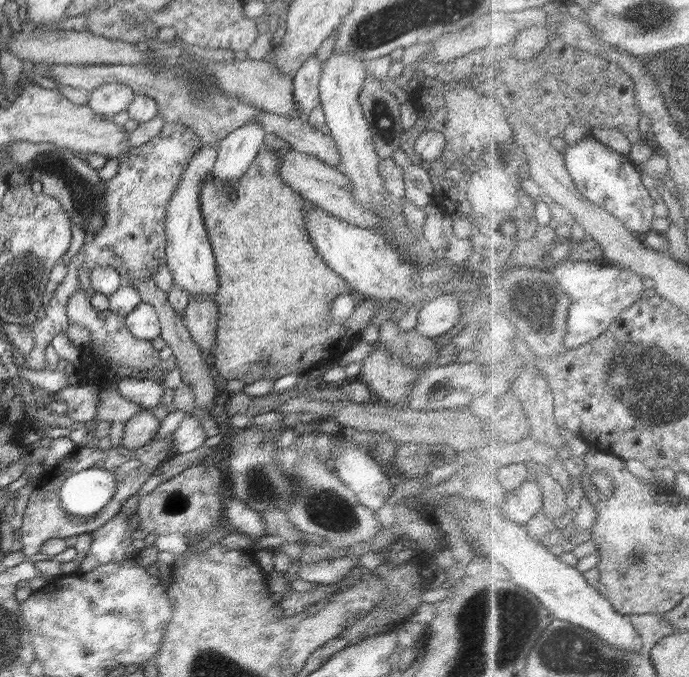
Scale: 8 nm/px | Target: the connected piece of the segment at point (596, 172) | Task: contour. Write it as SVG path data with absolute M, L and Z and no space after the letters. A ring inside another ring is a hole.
M598 138L579 140L568 146L564 153L579 190L591 202L608 209L637 234L654 231L654 220L657 218L654 210L656 202L650 190L646 188L642 174L636 168L637 165L629 156L602 144Z

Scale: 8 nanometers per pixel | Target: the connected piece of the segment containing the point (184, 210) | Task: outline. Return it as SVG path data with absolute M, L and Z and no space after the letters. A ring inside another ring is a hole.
M219 142L202 146L195 151L188 168L182 173L178 185L175 187L175 194L169 199L166 206L166 264L172 273L173 283L188 291L189 297L198 295L218 295L218 272L216 272L215 256L204 225L200 205L200 190L204 178L211 174L211 170L216 160Z

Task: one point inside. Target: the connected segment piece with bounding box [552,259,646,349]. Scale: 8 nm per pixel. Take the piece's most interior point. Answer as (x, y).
(600, 294)

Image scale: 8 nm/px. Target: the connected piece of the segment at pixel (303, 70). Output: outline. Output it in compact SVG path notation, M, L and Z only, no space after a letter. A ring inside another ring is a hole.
M314 54L304 62L298 73L292 77L293 100L301 117L308 118L310 112L321 105L319 83L323 66L323 61L318 60Z

